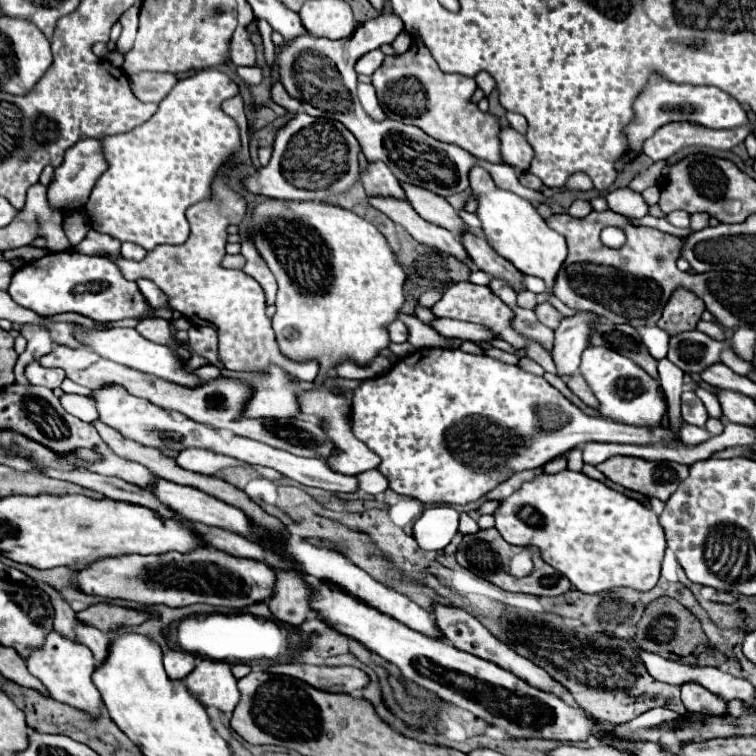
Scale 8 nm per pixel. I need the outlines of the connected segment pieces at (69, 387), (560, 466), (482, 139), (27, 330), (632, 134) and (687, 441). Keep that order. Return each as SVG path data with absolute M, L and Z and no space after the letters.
M65 378L60 386L66 394L77 394L82 396L92 396L93 392L86 387L80 386L68 378Z
M559 455L545 465L544 471L547 474L555 474L560 471L563 471L566 468L567 459L564 456Z
M415 37L411 49L401 57L387 57L373 75L373 87L377 91L379 105L389 119L415 125L433 139L453 143L477 159L501 163L499 121L489 113L481 113L479 107L469 101L477 89L475 79L439 71L435 59L431 59L431 53L427 47L423 47L421 39Z
M23 327L21 335L27 339L27 349L23 355L19 355L17 365L15 365L15 379L19 383L27 383L23 377L23 369L27 363L31 363L31 359L37 359L45 353L50 353L54 350L52 335L47 335L47 331L43 331L41 327Z
M651 73L647 85L643 87L643 91L637 95L637 99L633 103L633 113L635 115L633 115L631 123L623 131L623 135L627 137L627 151L625 151L623 159L615 161L617 171L621 171L625 163L629 163L633 157L637 157L641 153L641 145L665 123L695 121L695 123L701 123L711 129L731 129L731 127L739 127L739 125L747 123L745 109L725 91L719 91L717 87L693 87L687 83L673 83L665 77L661 77L659 73Z
M683 423L681 427L681 443L687 445L687 447L695 447L703 441L707 441L711 435L707 433L707 429L701 429L701 427L695 427L695 425L687 425Z

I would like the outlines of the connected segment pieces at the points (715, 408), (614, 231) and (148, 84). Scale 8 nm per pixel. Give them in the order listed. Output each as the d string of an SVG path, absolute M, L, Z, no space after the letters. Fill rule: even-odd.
M697 387L697 389L695 389L695 395L703 401L709 417L717 417L717 419L719 419L719 417L723 415L723 413L721 413L721 405L719 405L717 397L715 397L711 391L707 391L707 389L703 389L703 387Z
M606 227L601 232L601 241L611 248L620 248L626 241L624 231L616 227Z
M139 73L129 75L129 85L133 95L143 103L159 103L165 99L165 95L171 91L171 87L177 83L177 77L171 73Z

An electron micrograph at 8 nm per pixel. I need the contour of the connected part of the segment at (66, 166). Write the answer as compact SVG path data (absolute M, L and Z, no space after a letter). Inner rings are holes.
M83 139L79 141L75 147L67 149L65 153L65 159L63 159L63 165L59 165L55 169L55 179L53 183L49 185L49 201L55 209L61 209L57 205L57 201L65 201L65 211L69 209L75 209L79 205L85 205L87 199L89 199L89 193L95 185L95 181L99 179L99 175L103 171L107 171L107 159L105 159L105 153L103 153L103 145L101 141L91 141L91 139Z

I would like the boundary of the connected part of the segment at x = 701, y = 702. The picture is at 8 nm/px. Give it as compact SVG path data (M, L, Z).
M687 683L687 687L681 687L681 699L687 711L701 713L701 715L727 715L727 705L719 703L711 691L703 691L697 683Z

